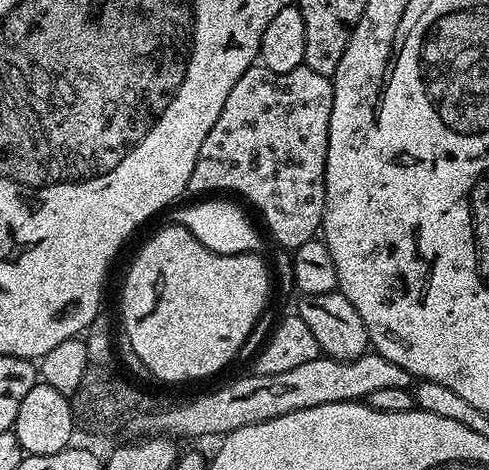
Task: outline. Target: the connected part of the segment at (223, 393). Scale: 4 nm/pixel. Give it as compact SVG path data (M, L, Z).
M374 352L362 354L348 362L336 358L320 356L300 364L297 368L289 368L289 372L277 372L277 376L248 373L248 378L239 378L212 394L203 394L184 406L172 405L170 410L154 415L156 431L167 436L184 434L187 438L207 438L210 434L226 436L237 428L245 428L249 424L257 424L265 420L273 420L277 416L285 416L289 412L297 412L301 408L317 408L321 404L337 404L338 402L358 402L380 388L408 388L413 379L405 368L397 368L393 360L385 360L385 356Z

